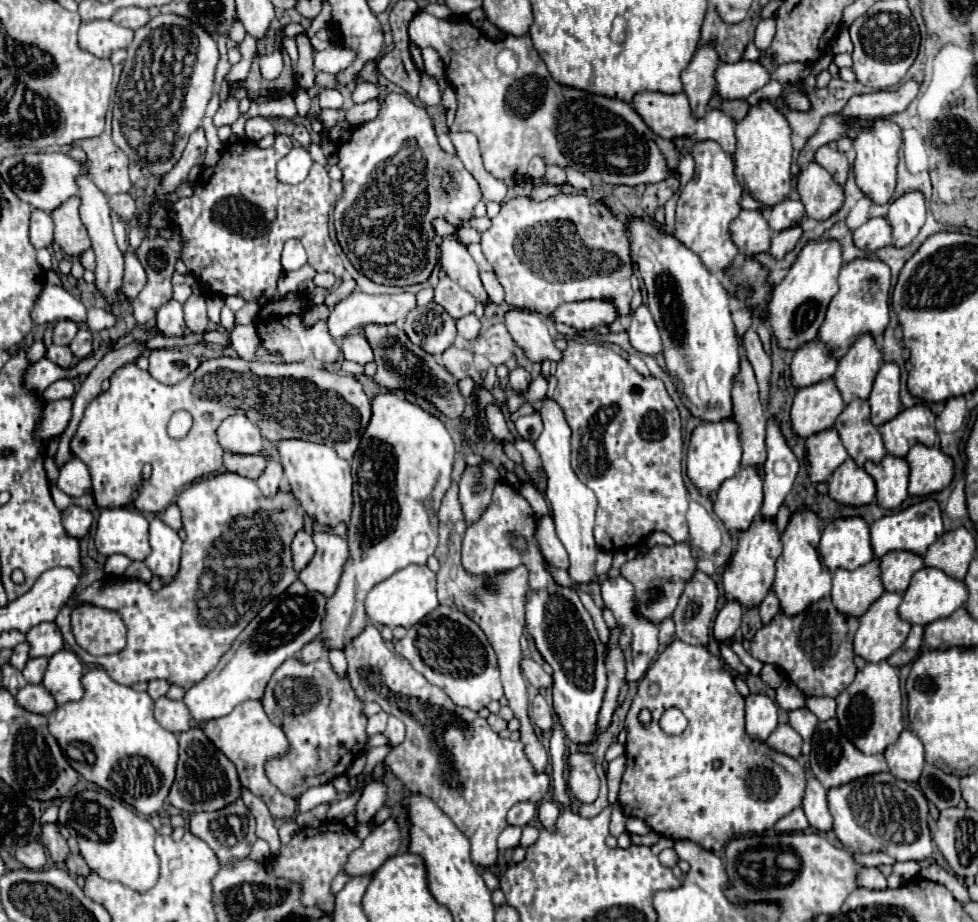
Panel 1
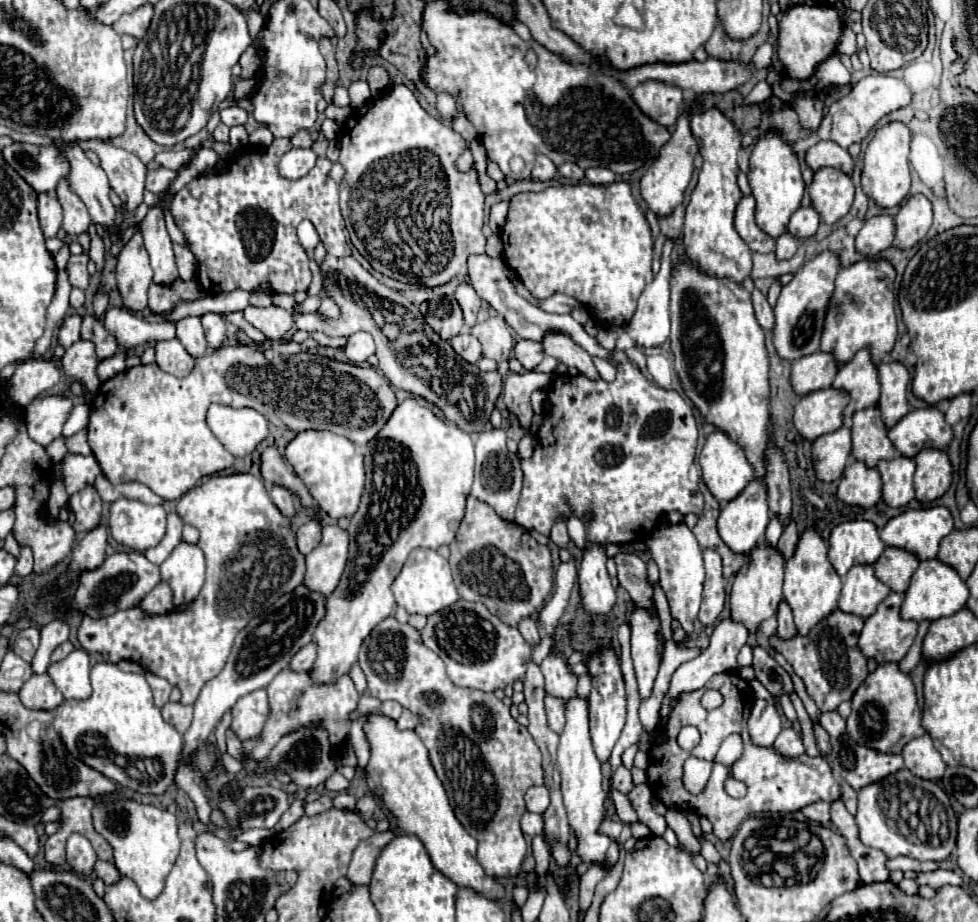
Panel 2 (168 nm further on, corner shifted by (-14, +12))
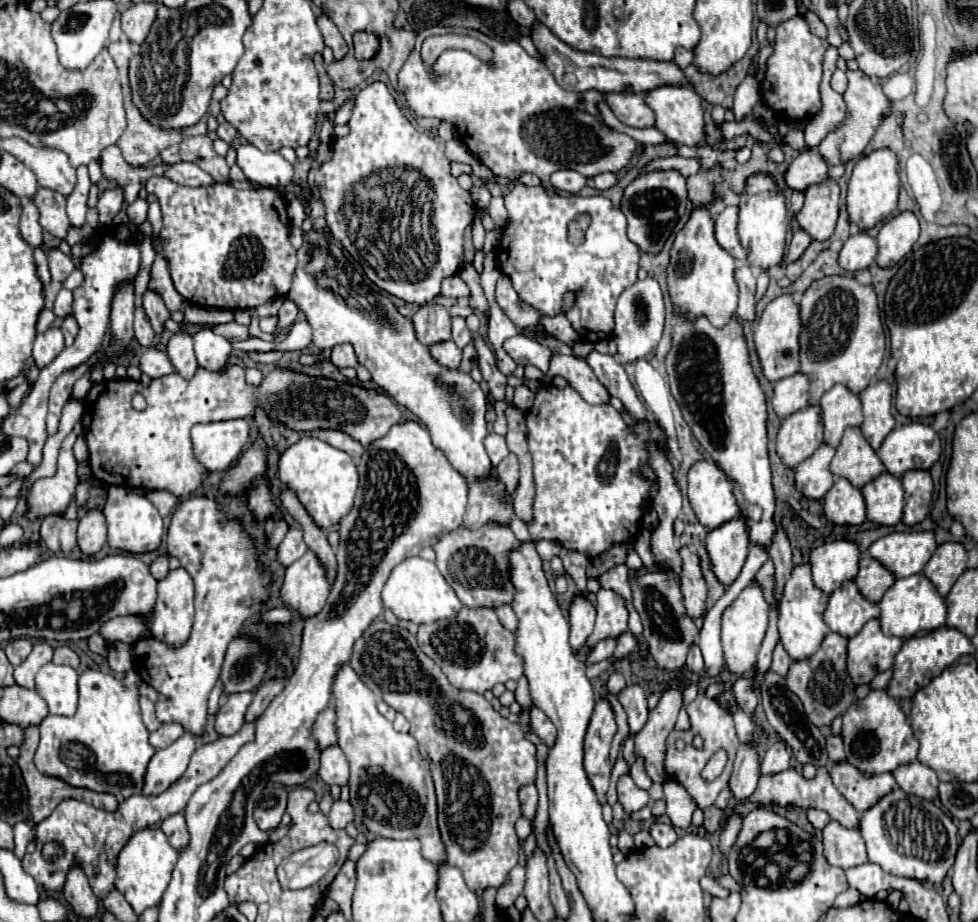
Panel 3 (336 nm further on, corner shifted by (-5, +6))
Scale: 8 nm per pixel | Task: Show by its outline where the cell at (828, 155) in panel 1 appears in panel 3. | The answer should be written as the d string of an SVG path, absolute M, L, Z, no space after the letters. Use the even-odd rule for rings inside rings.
M805 148L799 152L799 156L789 164L785 182L793 190L805 190L811 184L825 182L829 178L829 164L815 148Z

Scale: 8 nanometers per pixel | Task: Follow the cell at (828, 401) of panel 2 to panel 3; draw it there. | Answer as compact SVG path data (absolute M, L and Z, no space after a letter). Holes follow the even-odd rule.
M807 406L783 420L777 434L777 454L783 464L795 468L823 444L821 408Z

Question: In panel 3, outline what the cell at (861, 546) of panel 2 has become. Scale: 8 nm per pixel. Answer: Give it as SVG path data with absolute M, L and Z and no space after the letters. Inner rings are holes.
M833 540L821 544L811 552L809 558L815 586L831 594L845 580L853 580L859 572L859 558L861 550L855 542Z

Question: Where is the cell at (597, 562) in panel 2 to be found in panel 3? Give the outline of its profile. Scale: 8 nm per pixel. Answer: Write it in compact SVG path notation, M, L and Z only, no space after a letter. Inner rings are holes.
M575 594L569 606L569 622L571 622L571 648L577 650L579 646L585 644L587 636L593 632L595 626L595 618L597 618L597 608L595 604L591 604L585 596Z

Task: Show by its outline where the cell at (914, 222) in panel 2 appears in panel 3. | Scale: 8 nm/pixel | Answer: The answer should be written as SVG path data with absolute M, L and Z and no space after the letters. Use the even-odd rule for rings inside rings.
M907 210L893 216L879 230L877 264L883 268L897 264L907 252L911 252L917 238L919 238L919 220L913 212Z

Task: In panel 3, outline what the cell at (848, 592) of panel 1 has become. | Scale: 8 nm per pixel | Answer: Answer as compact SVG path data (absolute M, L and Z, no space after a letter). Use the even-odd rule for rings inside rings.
M853 580L843 582L831 596L825 610L825 622L831 632L839 632L845 638L855 636L867 620L881 614L879 606L869 602Z

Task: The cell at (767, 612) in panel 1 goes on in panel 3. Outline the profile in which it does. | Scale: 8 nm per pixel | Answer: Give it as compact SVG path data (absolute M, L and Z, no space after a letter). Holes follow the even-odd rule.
M777 642L775 650L773 650L773 664L771 664L771 668L773 668L777 674L785 676L785 674L787 674L787 670L789 670L789 664L791 664L789 654L785 652L783 644L781 644L781 642Z

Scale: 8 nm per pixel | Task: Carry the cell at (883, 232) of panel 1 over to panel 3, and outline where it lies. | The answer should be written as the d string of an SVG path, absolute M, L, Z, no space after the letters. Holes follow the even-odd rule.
M867 232L849 236L843 250L839 252L839 264L851 272L871 266L875 258L877 258L877 240L871 238Z

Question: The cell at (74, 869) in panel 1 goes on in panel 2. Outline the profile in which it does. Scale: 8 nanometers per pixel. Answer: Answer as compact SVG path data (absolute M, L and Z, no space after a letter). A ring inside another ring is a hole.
M98 860L96 862L96 868L94 868L94 874L108 886L108 884L116 884L116 882L120 882L120 872L118 872L118 868L112 864L112 862L102 862L102 860Z

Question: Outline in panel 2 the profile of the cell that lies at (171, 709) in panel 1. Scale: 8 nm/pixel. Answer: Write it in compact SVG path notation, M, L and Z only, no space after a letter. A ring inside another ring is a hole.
M168 702L162 708L162 718L174 726L180 734L184 734L188 730L188 726L192 724L192 706L182 706L178 702Z

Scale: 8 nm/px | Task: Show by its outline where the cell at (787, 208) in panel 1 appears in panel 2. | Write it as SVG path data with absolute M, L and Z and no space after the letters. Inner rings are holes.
M808 206L808 208L798 208L792 218L790 218L790 224L788 224L788 232L798 238L798 240L808 240L816 234L818 230L818 224L820 224L820 216L818 212Z

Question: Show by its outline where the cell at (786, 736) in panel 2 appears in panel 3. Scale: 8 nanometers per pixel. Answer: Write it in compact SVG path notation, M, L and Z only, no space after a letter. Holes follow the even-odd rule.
M777 740L763 756L761 762L761 772L763 774L777 774L789 768L789 760L791 760L791 752L787 748L787 744L783 740Z

